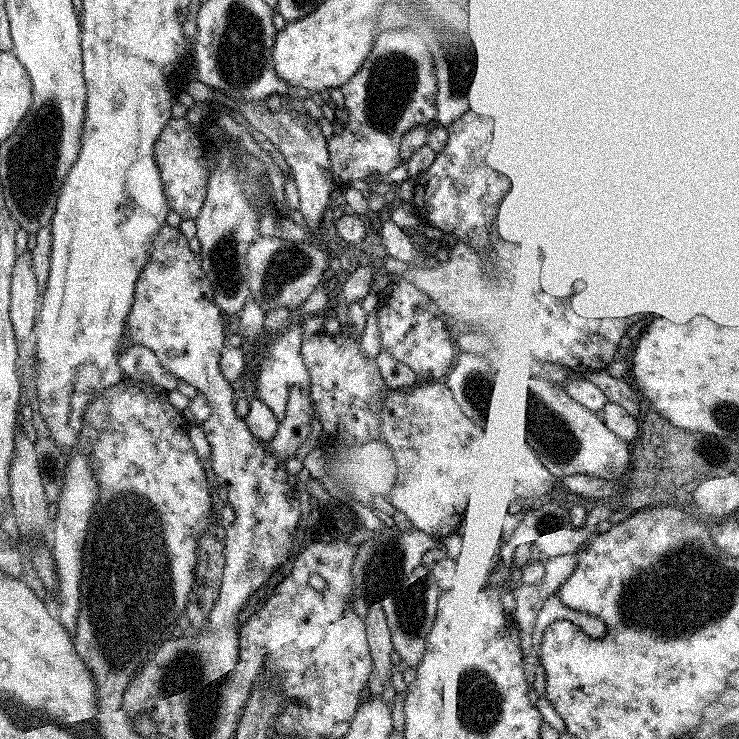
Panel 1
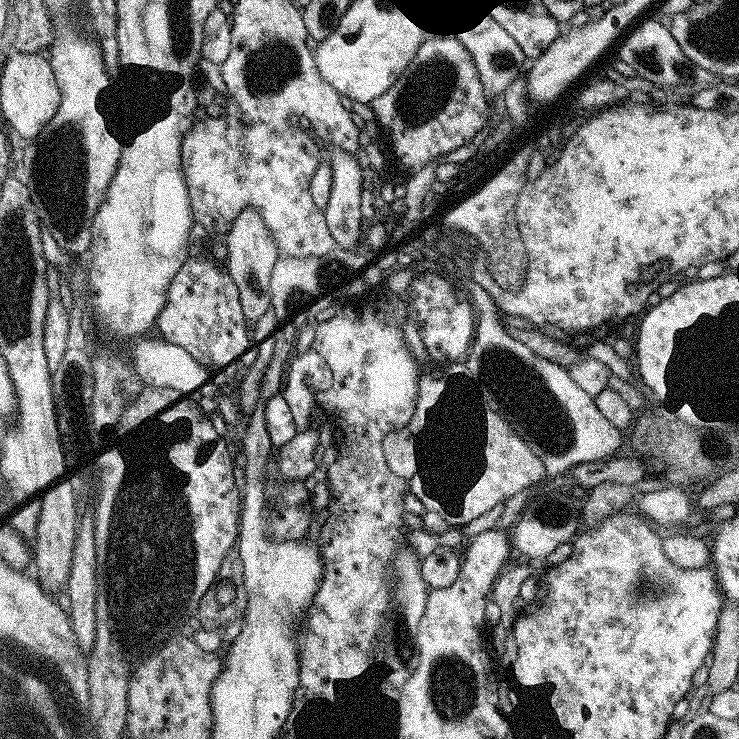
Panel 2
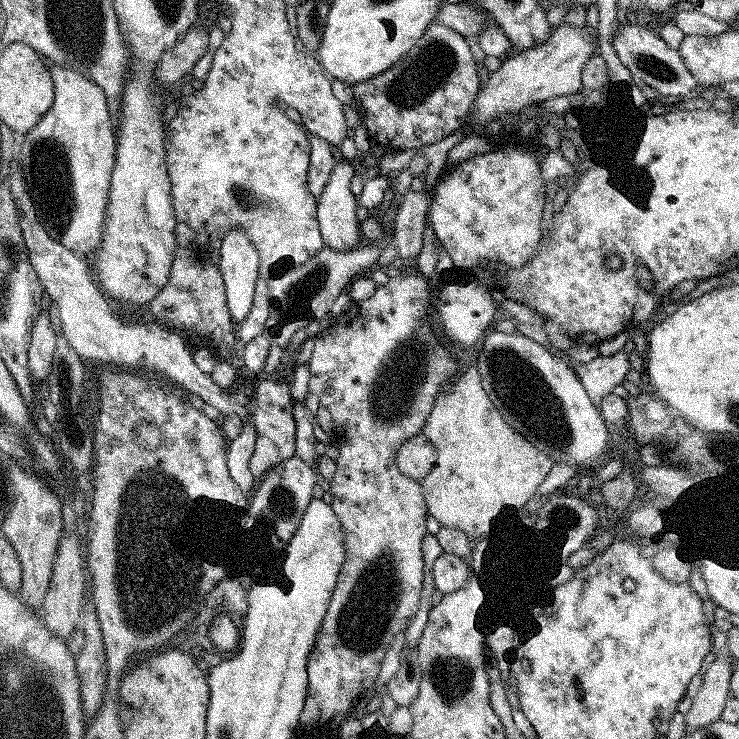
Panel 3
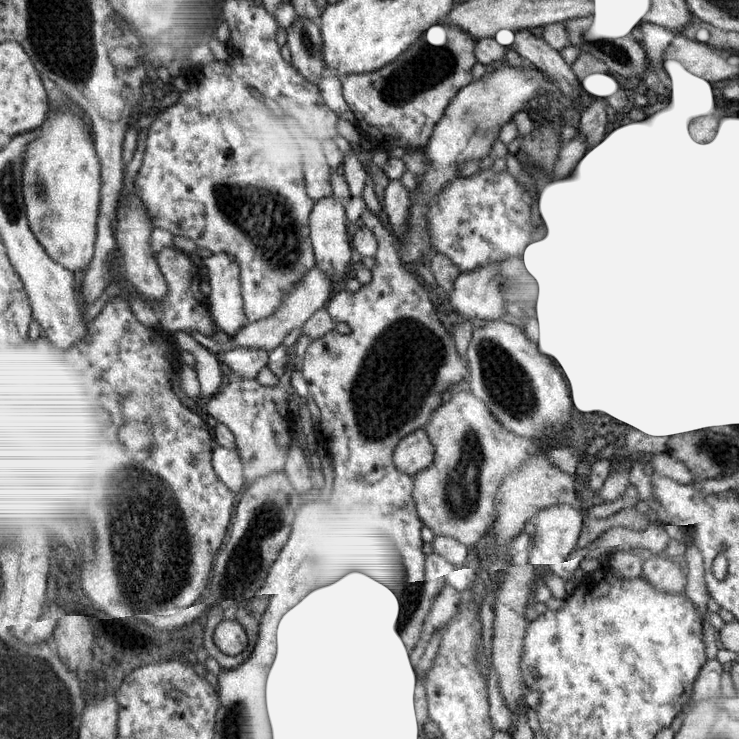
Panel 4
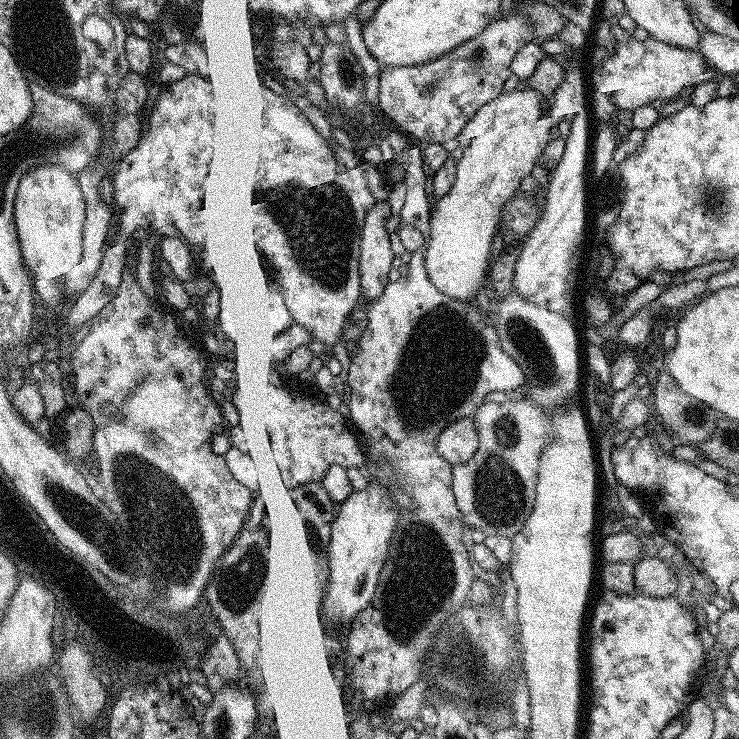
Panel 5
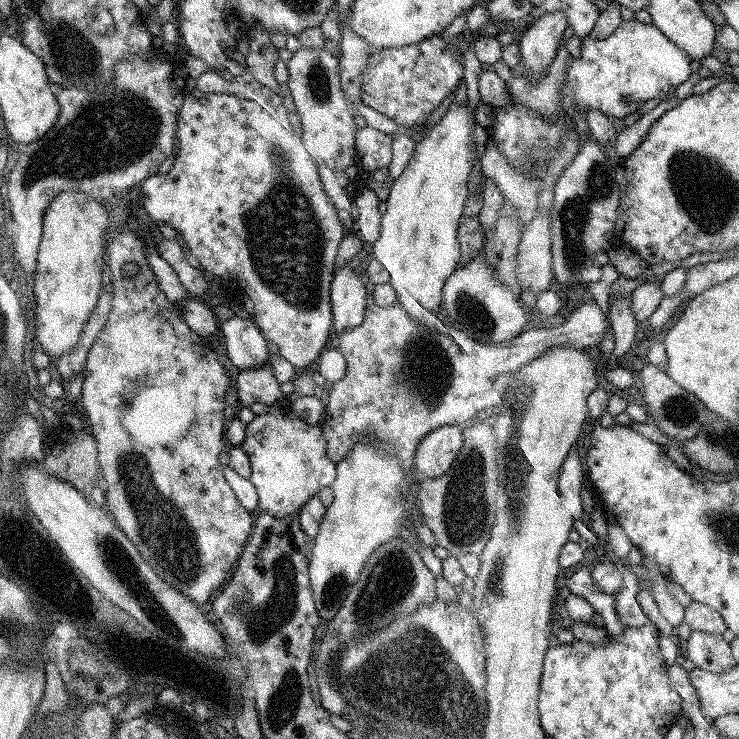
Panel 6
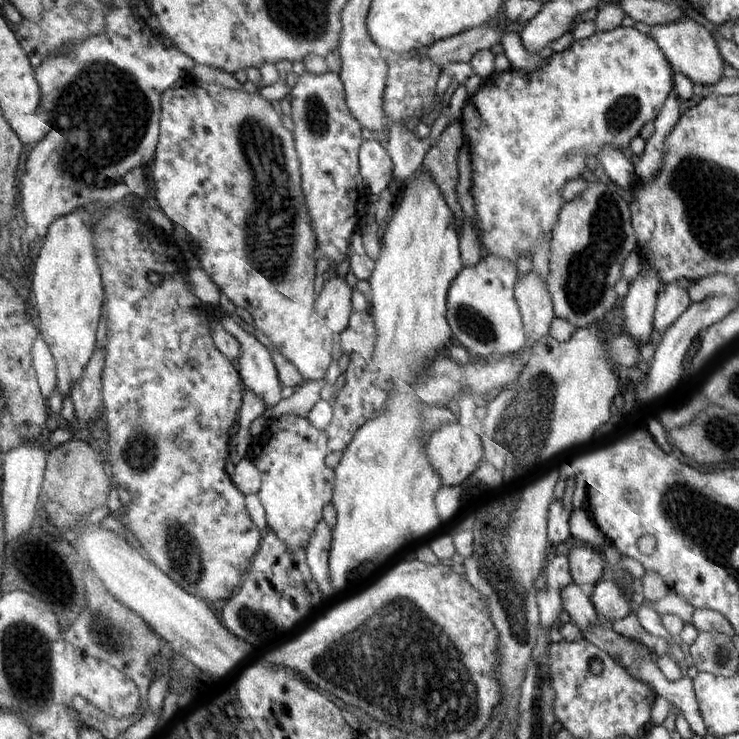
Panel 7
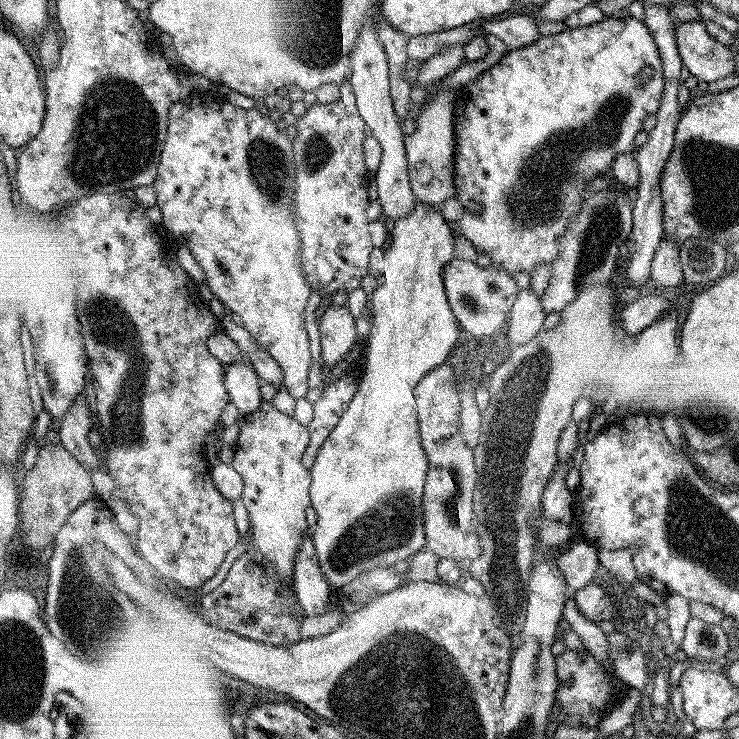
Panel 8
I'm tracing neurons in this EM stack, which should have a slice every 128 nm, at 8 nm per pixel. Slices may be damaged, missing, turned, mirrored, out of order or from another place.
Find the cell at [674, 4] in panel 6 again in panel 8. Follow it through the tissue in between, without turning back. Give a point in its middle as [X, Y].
[709, 61]

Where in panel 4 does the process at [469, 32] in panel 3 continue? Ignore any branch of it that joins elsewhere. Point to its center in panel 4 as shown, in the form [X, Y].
[499, 16]

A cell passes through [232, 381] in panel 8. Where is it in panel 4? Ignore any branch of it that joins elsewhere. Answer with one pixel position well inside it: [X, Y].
[228, 308]

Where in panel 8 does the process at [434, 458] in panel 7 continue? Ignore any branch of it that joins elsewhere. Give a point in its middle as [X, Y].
[438, 406]

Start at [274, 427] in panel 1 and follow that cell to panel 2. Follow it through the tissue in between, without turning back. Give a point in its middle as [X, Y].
[280, 423]

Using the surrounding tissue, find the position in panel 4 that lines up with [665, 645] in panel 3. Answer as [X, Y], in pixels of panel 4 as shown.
[674, 643]

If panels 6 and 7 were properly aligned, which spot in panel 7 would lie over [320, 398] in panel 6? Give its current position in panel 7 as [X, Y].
[329, 403]

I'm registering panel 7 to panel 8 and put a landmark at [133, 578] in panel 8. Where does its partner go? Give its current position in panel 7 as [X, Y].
[151, 587]

